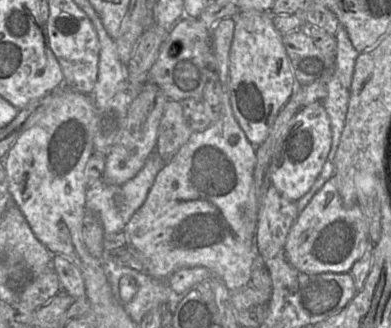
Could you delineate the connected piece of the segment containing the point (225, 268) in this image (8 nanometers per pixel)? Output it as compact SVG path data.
M234 18L221 19L211 28L211 47L221 84L219 120L200 132L193 132L182 149L158 172L143 205L133 214L123 232L127 241L143 256L144 272L164 279L176 270L201 266L221 279L229 291L249 285L256 257L256 227L259 204L254 187L256 151L235 120L230 104L229 54L235 28Z

